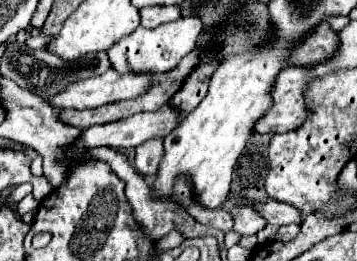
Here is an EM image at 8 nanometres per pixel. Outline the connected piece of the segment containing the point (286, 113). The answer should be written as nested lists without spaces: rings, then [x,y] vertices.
[[[288,66],[282,70],[276,78],[276,86],[272,88],[272,106],[256,122],[254,132],[290,132],[306,120],[308,108],[304,102],[304,92],[308,88],[308,68],[310,66]]]

